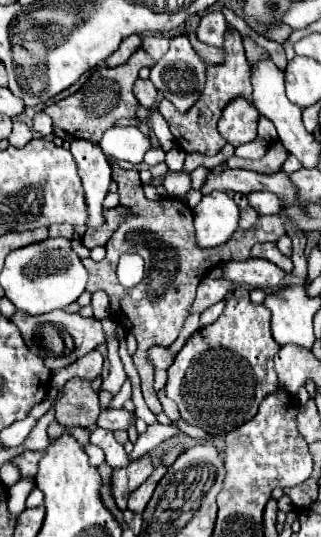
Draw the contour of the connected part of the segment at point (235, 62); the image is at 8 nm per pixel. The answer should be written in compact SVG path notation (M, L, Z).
M230 28L226 30L224 34L224 60L220 64L210 64L210 62L204 62L206 64L206 88L204 92L200 94L198 102L188 110L188 112L180 112L177 110L172 102L168 102L166 98L158 104L158 110L160 114L168 120L170 124L170 130L174 134L174 140L176 140L176 146L180 146L184 152L198 152L198 154L204 154L204 156L216 156L226 140L216 130L216 122L222 114L222 108L236 96L244 96L244 98L252 98L252 84L250 84L250 64L246 60L246 54L244 54L244 46L242 46L242 36L238 30Z

